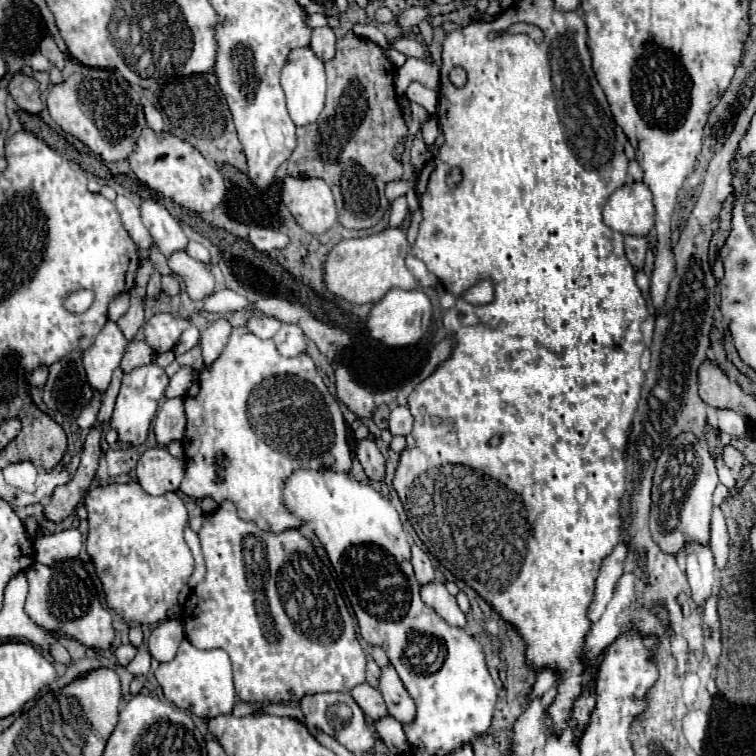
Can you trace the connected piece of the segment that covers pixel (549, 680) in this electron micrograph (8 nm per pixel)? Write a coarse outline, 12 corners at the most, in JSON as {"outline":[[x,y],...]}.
{"outline":[[552,669],[540,671],[528,701],[536,699],[558,681]]}

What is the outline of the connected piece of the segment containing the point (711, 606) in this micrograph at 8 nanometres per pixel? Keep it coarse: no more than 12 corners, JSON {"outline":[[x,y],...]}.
{"outline":[[716,597],[704,605],[702,621],[710,627],[718,621]]}

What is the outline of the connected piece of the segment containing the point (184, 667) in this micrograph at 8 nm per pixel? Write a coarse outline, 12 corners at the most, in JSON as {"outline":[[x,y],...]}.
{"outline":[[182,641],[156,679],[198,717],[234,707],[230,657]]}

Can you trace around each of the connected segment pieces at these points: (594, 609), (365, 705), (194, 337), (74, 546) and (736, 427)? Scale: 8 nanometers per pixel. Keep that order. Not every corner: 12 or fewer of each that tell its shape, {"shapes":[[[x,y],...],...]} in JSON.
{"shapes":[[[618,543],[604,559],[590,605],[590,621],[598,621],[612,599],[624,571],[628,543]],[[368,683],[354,687],[350,695],[372,719],[388,715],[380,691]],[[188,327],[178,345],[174,347],[176,355],[190,351],[200,333],[196,327]],[[78,529],[34,541],[36,561],[48,567],[82,549]],[[722,409],[720,431],[730,437],[746,435],[746,421],[738,413]]]}

